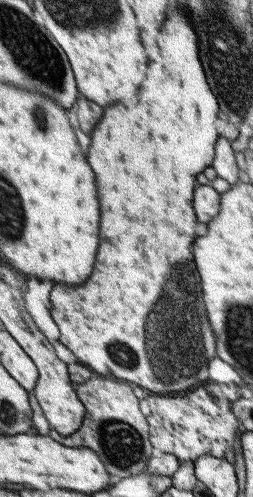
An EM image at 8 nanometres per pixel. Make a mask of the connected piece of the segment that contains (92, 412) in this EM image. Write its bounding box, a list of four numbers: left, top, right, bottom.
[54,376,154,479]

